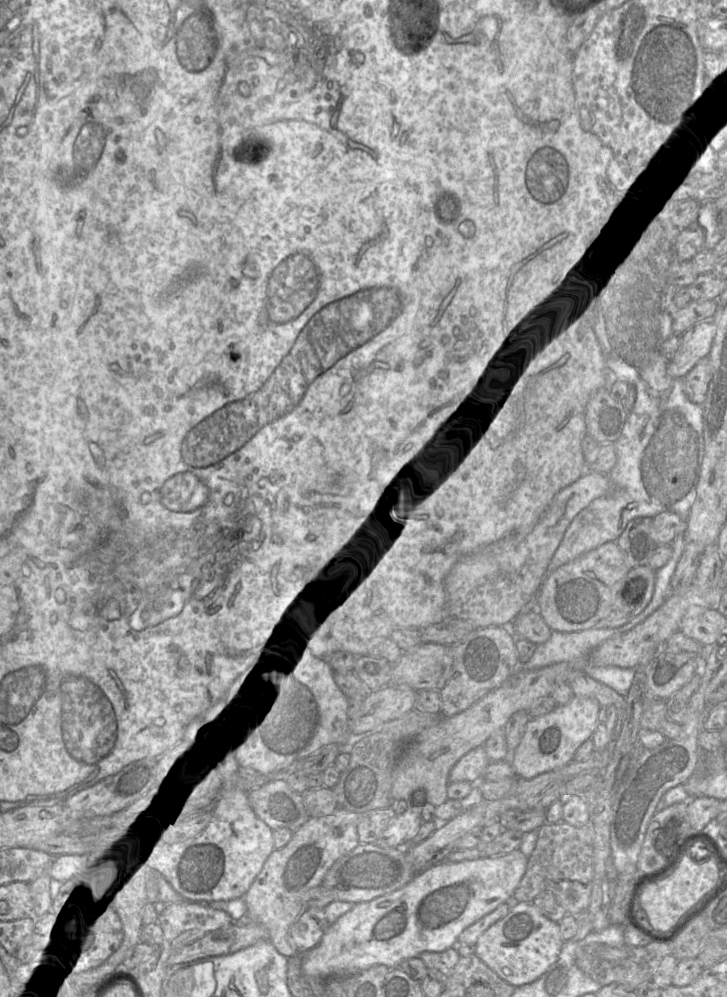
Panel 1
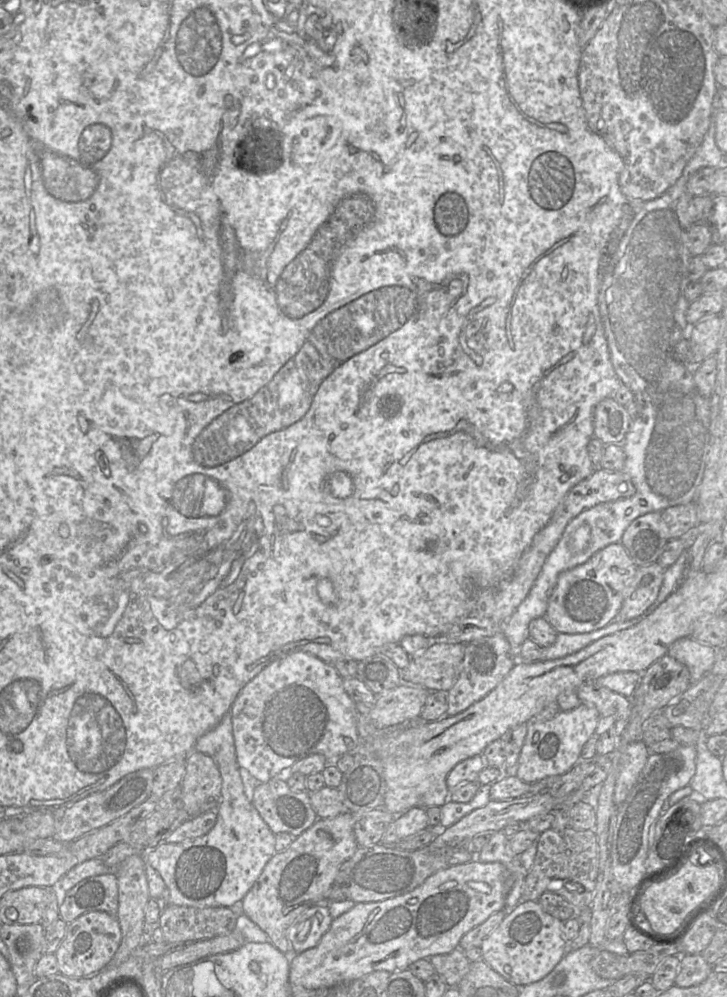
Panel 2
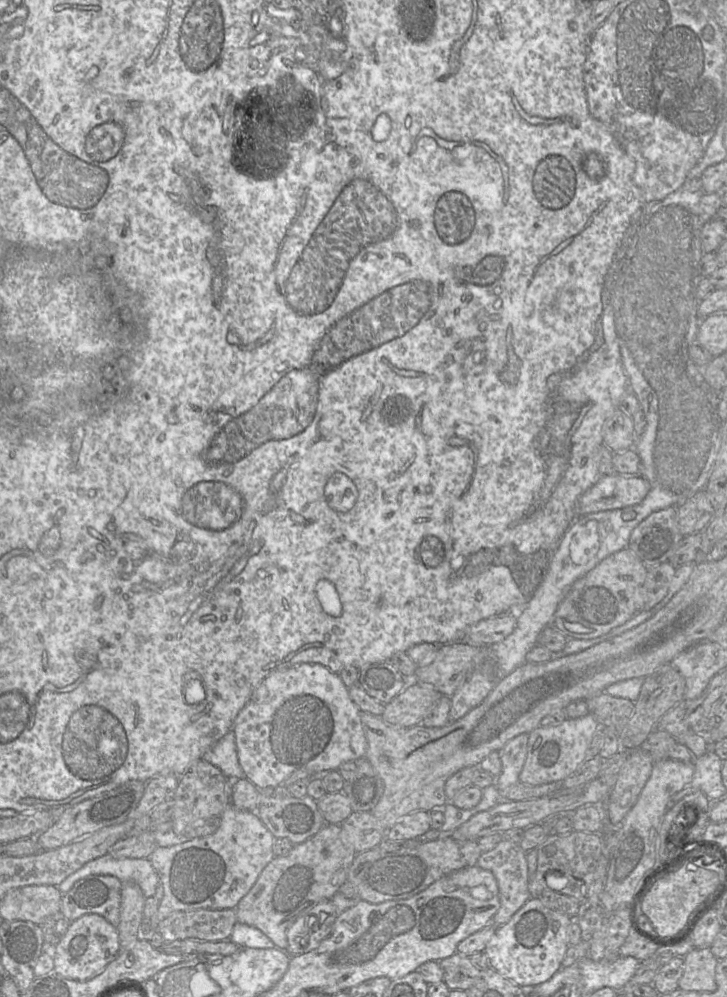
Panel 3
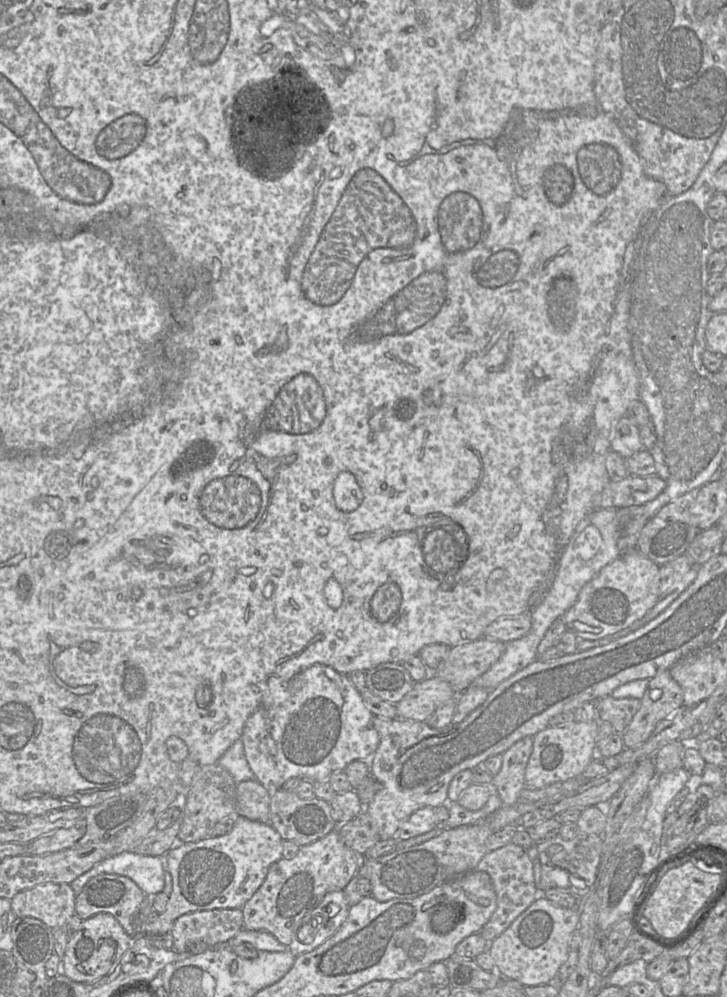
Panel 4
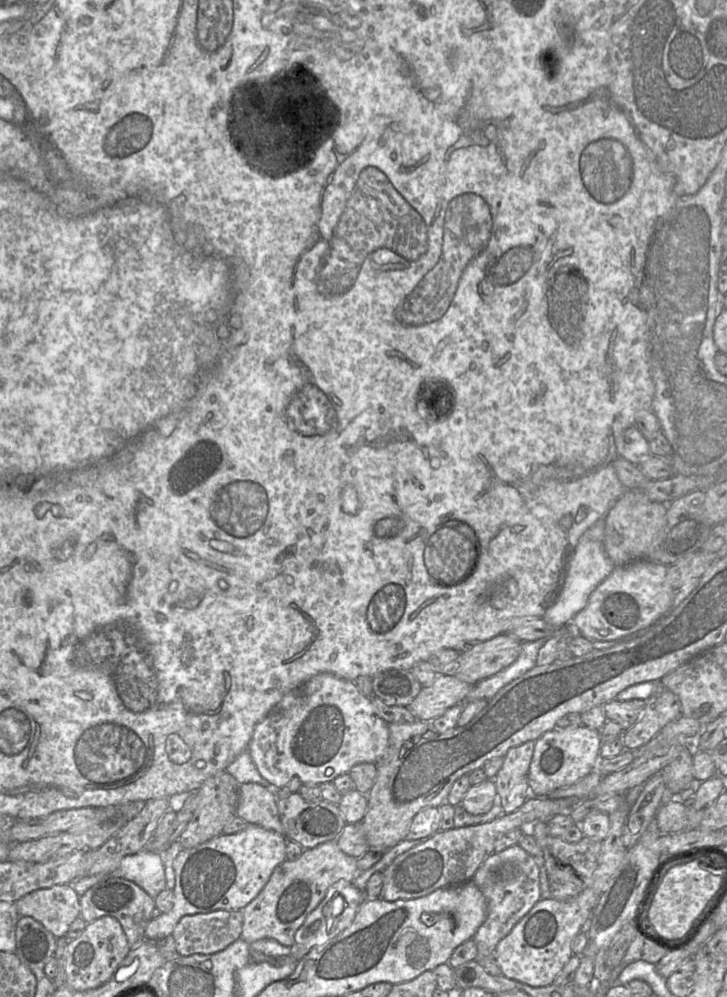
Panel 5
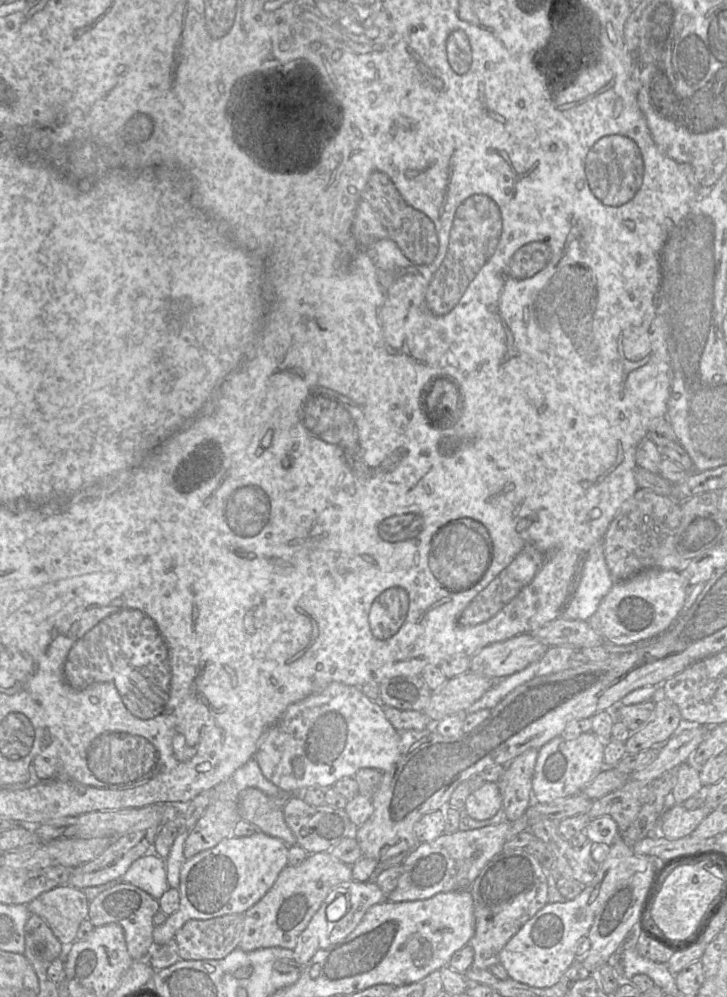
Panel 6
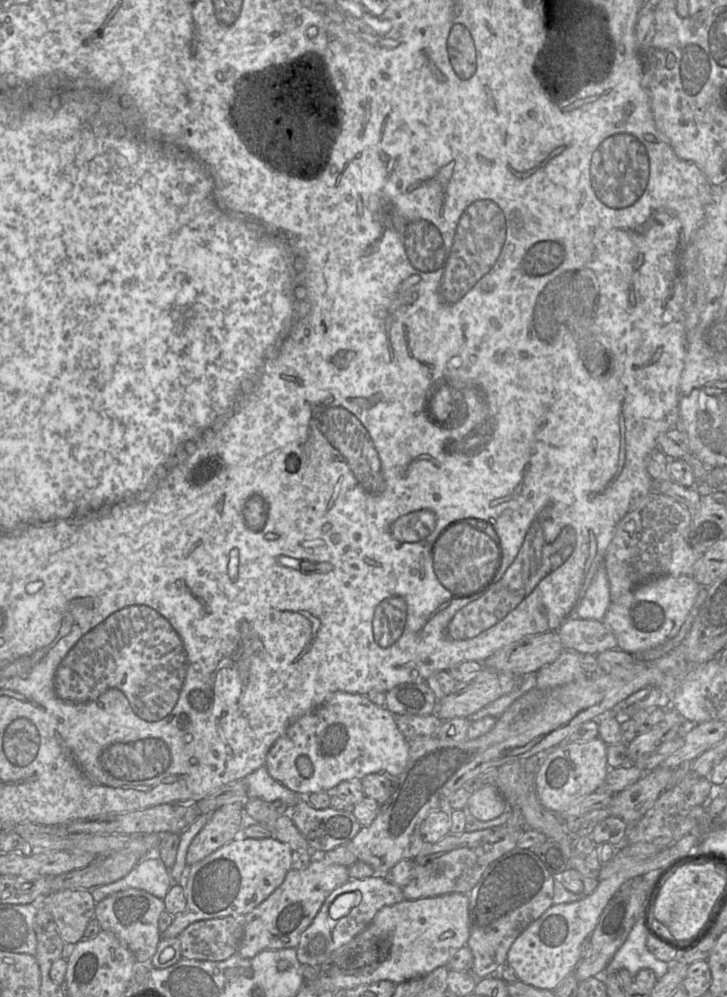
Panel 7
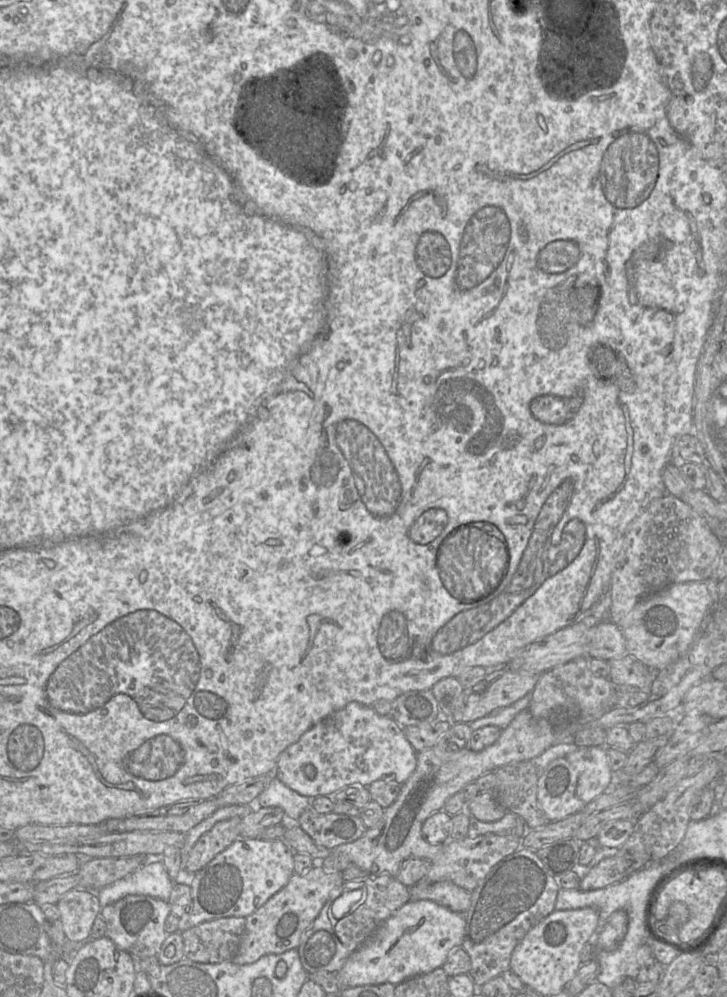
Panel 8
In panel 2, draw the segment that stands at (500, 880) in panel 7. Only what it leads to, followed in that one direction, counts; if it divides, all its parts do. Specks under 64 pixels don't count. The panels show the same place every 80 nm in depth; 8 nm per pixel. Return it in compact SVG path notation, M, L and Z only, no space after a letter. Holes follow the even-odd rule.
M494 832L488 843L475 856L481 862L500 862L507 869L511 878L511 888L505 900L505 911L514 909L522 901L524 880L527 871L523 868L519 856L510 846L509 839L504 832Z

